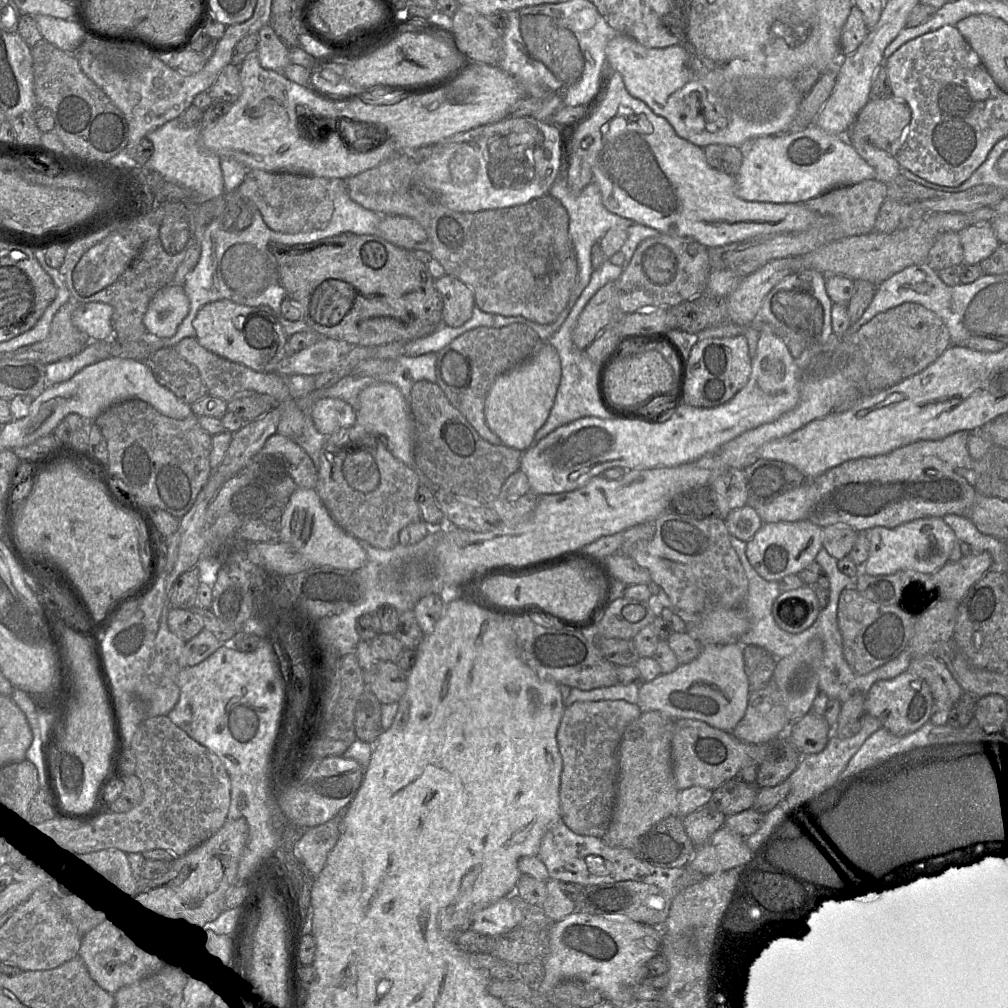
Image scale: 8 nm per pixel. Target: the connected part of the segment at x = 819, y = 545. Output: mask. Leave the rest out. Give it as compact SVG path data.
M809 520L765 523L747 542L746 555L757 573L766 580L779 581L790 574L799 574L816 560L823 548L824 529Z

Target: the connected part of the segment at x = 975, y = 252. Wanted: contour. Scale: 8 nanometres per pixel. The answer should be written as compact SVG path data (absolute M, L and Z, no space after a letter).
M990 224L969 225L959 232L964 253L964 262L980 264L997 249L1000 242Z

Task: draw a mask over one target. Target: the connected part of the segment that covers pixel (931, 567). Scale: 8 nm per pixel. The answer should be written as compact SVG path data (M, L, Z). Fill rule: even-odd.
M941 517L919 518L895 528L875 526L864 532L870 540L870 554L861 571L873 576L895 574L901 570L933 574L949 562L958 541L954 531Z

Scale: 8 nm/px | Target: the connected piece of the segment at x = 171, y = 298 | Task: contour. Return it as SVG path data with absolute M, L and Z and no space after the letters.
M170 284L158 291L149 303L143 323L158 338L170 338L189 312L189 299L181 285Z

